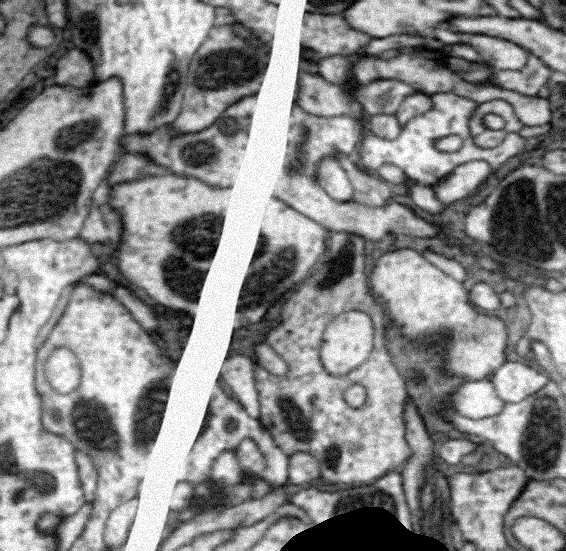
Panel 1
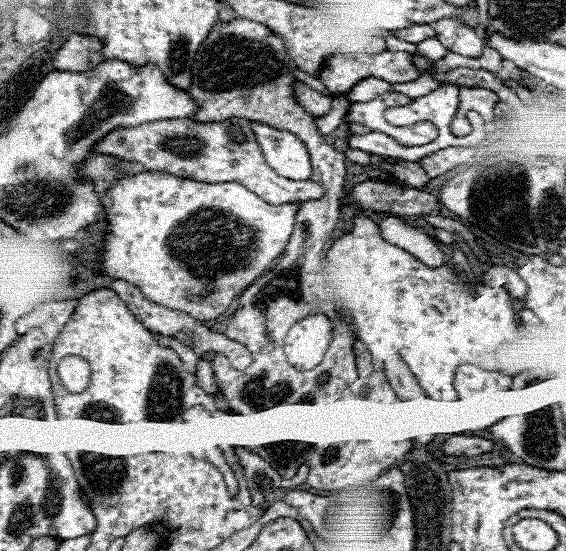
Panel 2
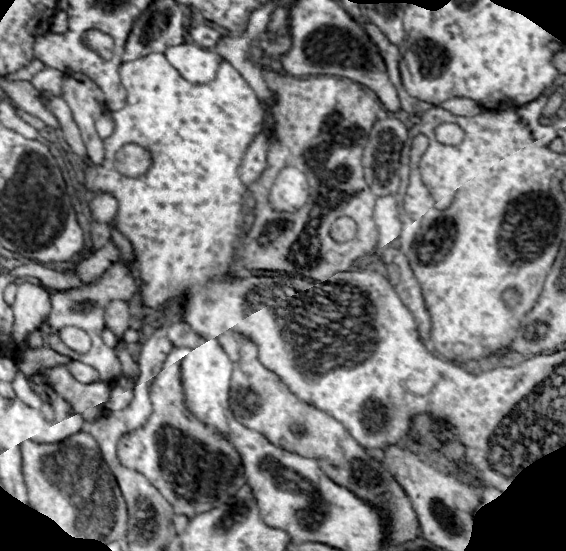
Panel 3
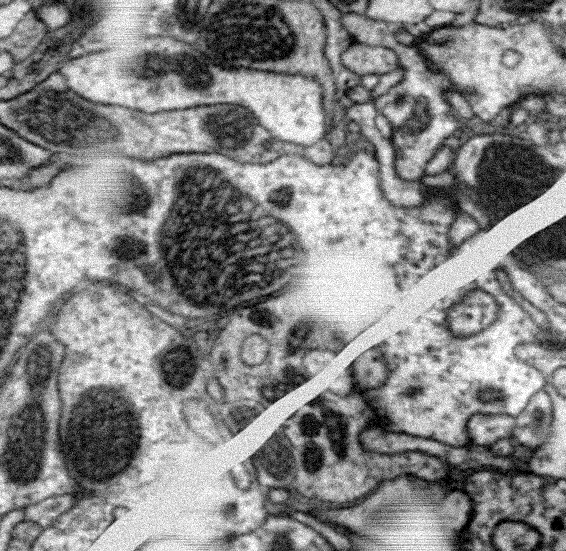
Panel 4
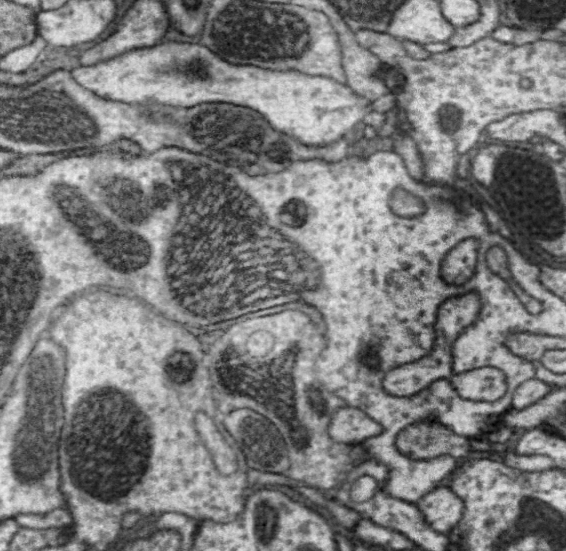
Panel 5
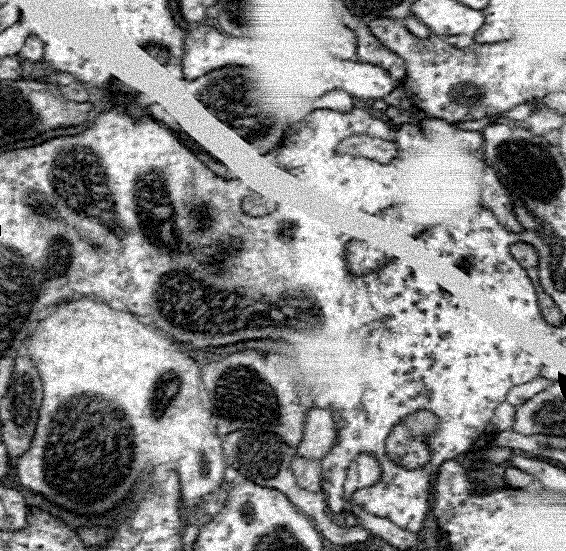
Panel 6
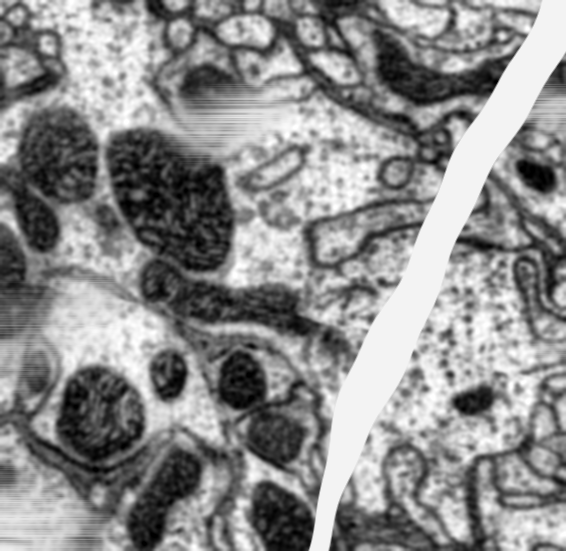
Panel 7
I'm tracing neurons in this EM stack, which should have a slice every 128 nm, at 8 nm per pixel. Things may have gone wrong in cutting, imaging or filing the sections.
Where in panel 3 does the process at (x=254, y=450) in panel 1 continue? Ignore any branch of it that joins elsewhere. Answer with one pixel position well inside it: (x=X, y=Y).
(x=419, y=202)

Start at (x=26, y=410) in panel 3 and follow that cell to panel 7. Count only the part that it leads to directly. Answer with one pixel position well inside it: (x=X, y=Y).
(x=406, y=15)

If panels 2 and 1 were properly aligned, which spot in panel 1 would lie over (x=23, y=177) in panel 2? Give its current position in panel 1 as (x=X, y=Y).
(x=14, y=175)

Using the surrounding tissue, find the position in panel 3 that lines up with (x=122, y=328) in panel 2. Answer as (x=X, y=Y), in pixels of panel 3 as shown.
(x=445, y=309)

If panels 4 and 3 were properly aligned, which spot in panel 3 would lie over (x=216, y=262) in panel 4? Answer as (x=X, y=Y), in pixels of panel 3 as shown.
(x=340, y=309)

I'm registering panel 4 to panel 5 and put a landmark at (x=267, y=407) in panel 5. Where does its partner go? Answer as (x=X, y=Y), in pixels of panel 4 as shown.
(x=263, y=402)

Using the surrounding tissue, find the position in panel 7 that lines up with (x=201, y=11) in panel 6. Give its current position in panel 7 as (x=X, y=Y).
(x=167, y=8)

